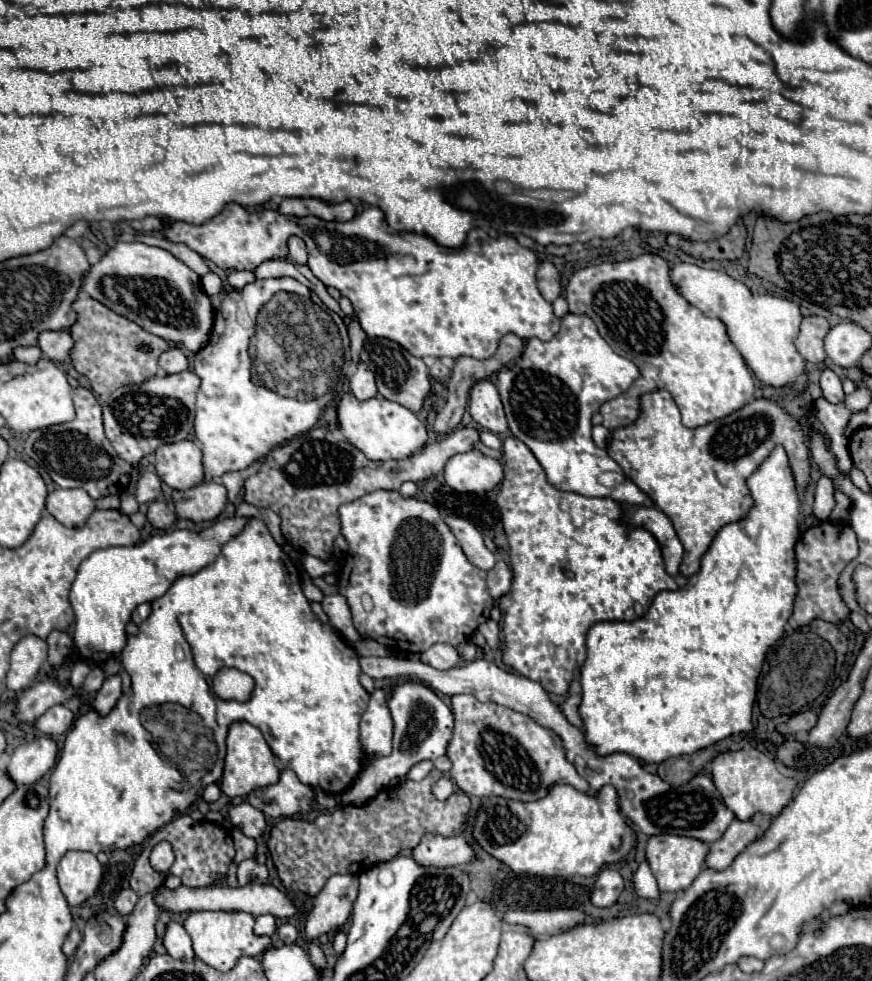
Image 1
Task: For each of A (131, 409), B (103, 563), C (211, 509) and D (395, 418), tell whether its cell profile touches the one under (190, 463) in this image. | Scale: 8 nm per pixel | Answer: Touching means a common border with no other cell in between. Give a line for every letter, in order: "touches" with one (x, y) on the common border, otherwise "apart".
A: touches (172, 442)
B: apart
C: touches (188, 488)
D: apart

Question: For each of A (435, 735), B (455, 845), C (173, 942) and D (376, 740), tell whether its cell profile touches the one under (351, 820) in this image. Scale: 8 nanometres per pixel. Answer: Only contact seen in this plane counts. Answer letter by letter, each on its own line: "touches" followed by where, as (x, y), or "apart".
A: touches (366, 803)
B: touches (435, 833)
C: apart
D: apart

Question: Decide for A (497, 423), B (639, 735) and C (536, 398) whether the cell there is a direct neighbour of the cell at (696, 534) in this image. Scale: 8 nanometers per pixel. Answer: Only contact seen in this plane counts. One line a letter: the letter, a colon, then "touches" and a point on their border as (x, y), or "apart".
A: apart
B: touches (751, 499)
C: touches (641, 491)

